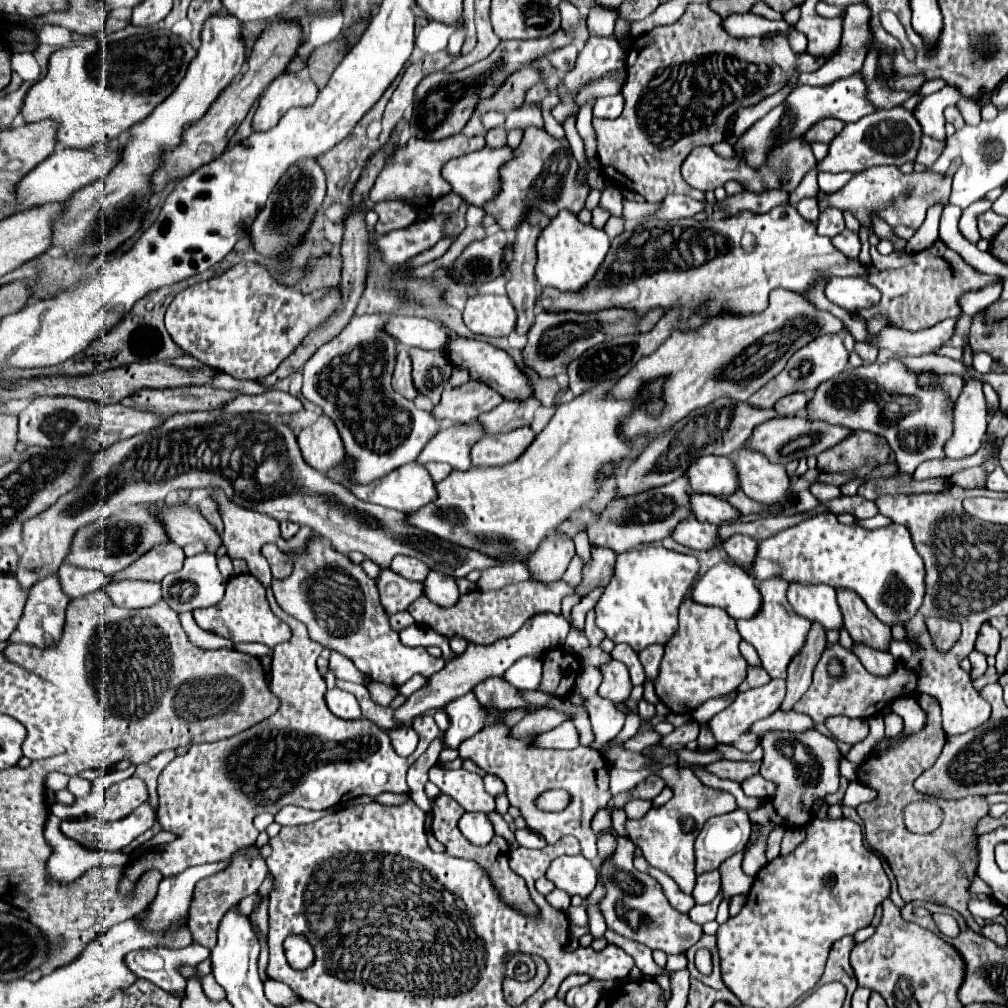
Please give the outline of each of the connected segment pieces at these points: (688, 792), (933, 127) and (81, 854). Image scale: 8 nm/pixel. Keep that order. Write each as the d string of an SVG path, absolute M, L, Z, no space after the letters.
M667 766L663 772L667 774L667 784L673 788L673 798L663 808L651 808L641 820L627 820L627 832L637 848L643 852L647 862L653 868L667 872L685 894L691 894L695 886L695 850L693 842L701 832L703 824L711 816L721 816L733 812L737 806L733 794L723 790L707 788L699 782L699 778L691 770L679 770L677 766Z
M941 88L939 92L925 96L921 104L915 108L915 118L923 126L923 132L939 142L945 142L945 116L943 110L951 104L957 104L961 94L957 88Z
M51 814L45 826L45 838L53 846L53 854L47 862L47 872L55 882L71 882L95 866L127 864L127 856L121 852L95 852L75 844L75 840L63 836L59 822L61 820Z

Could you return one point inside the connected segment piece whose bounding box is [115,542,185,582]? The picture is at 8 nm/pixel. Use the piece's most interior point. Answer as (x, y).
(155, 565)

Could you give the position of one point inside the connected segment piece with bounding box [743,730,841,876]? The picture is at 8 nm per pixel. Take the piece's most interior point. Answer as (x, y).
(809, 773)

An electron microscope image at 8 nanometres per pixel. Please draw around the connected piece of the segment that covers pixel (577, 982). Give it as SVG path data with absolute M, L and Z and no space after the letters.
M577 974L577 976L569 976L563 984L561 984L561 988L559 988L559 998L565 998L565 990L569 990L569 988L573 988L573 986L583 986L583 984L587 984L587 982L591 982L593 978L589 978L589 976L585 976L585 974Z

